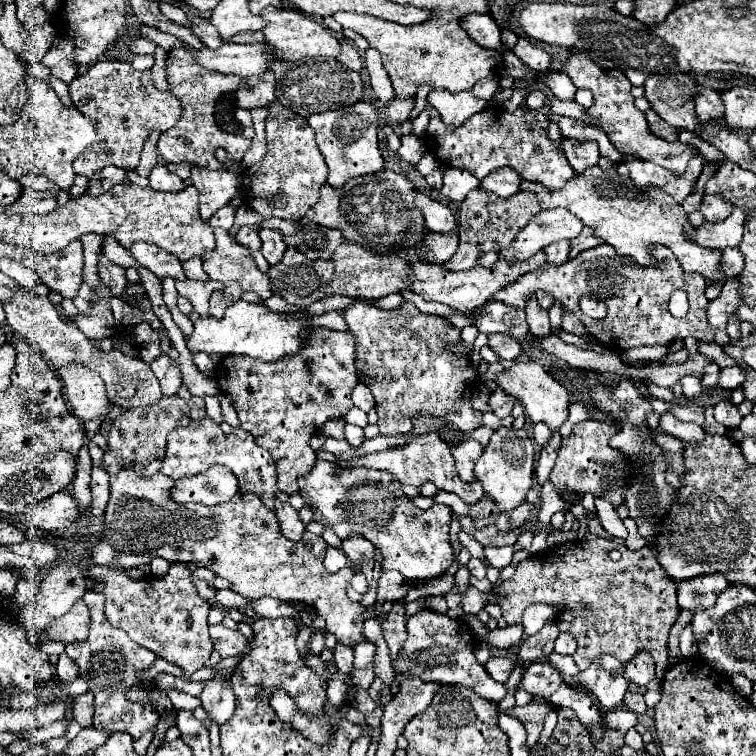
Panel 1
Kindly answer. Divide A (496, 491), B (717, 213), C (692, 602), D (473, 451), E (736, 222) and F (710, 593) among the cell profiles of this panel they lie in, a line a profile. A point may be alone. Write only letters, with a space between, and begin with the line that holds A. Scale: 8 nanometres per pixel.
A
B
C F
D
E

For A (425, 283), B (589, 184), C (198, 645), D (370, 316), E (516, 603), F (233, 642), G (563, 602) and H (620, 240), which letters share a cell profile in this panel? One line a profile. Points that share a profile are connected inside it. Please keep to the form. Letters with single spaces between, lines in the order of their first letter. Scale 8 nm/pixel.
A
B H
C
D
E G
F

